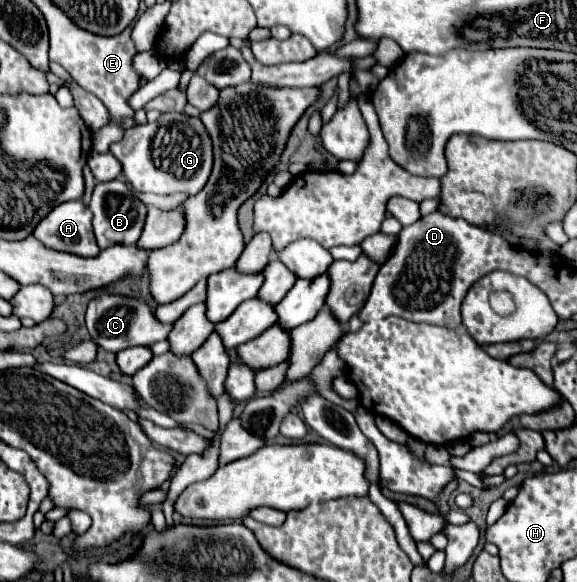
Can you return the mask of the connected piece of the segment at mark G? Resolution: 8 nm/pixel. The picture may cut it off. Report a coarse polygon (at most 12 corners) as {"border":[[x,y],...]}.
{"border":[[165,112],[111,144],[135,192],[195,196],[213,166],[199,118]]}

